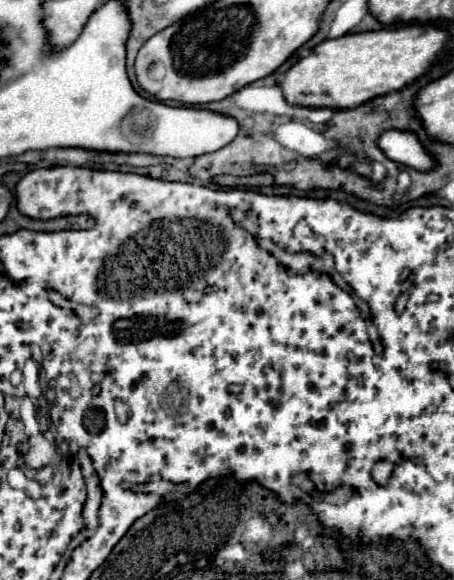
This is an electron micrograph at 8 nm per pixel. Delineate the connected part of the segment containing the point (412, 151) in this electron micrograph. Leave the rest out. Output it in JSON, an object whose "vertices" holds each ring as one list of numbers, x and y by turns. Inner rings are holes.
{"vertices":[[388,129,378,137,378,147,384,155,396,163,418,171,432,171,438,167,438,161,426,151,418,135,404,129]]}

